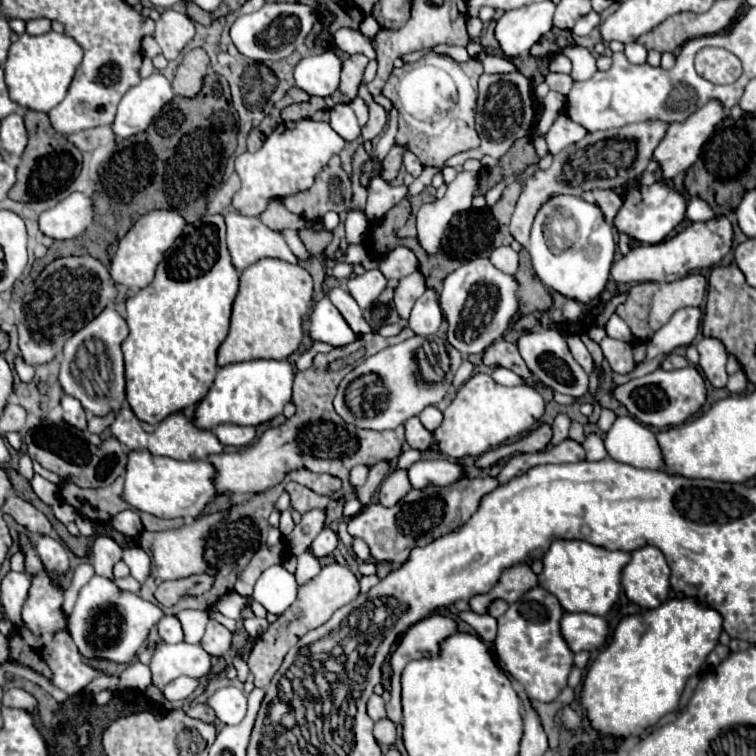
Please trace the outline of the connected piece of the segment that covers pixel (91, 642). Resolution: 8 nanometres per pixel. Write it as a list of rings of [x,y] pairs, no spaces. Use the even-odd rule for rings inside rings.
[[[94,576],[78,594],[74,612],[68,616],[68,630],[86,660],[98,658],[128,664],[162,616],[166,612],[140,594],[122,590],[108,578]]]

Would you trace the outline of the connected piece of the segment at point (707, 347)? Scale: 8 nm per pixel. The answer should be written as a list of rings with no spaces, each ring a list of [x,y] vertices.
[[[702,338],[696,344],[698,352],[700,352],[700,368],[704,372],[704,376],[710,380],[710,384],[714,388],[724,388],[728,374],[726,374],[726,360],[728,360],[728,352],[722,346],[720,340],[716,338]]]

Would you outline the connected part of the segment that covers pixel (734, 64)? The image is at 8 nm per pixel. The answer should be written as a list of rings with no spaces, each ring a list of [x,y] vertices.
[[[702,48],[696,54],[696,72],[712,84],[732,84],[740,78],[742,64],[724,48]]]

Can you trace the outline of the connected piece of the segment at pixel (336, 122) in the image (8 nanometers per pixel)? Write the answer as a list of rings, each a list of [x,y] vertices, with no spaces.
[[[348,104],[330,108],[330,126],[348,142],[352,142],[360,136],[360,126],[356,120],[356,114],[352,112],[352,108]]]

